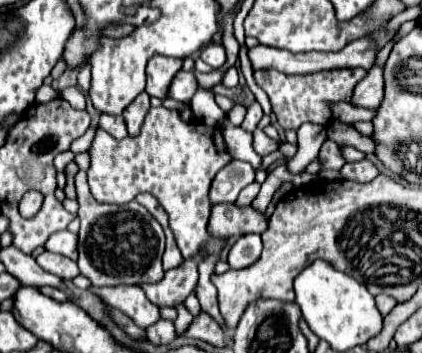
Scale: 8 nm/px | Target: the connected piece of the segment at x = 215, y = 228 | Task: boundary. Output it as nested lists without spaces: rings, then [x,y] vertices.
[[[220,203],[212,207],[210,215],[210,235],[216,239],[242,237],[248,233],[266,231],[268,217],[262,211],[256,211],[252,205],[236,207],[234,203]]]

